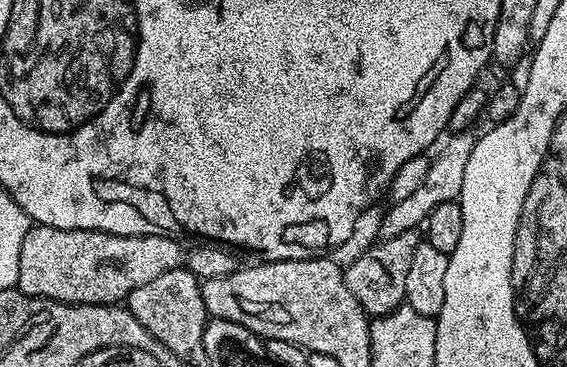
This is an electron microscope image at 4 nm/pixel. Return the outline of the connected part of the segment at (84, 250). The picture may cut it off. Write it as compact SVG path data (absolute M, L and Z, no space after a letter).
M35 224L22 240L22 256L18 256L18 280L16 286L24 294L35 298L49 298L82 306L107 306L127 299L134 288L150 284L150 280L162 276L162 272L181 269L186 254L176 243L175 237L166 234L107 234L101 230L67 230Z

